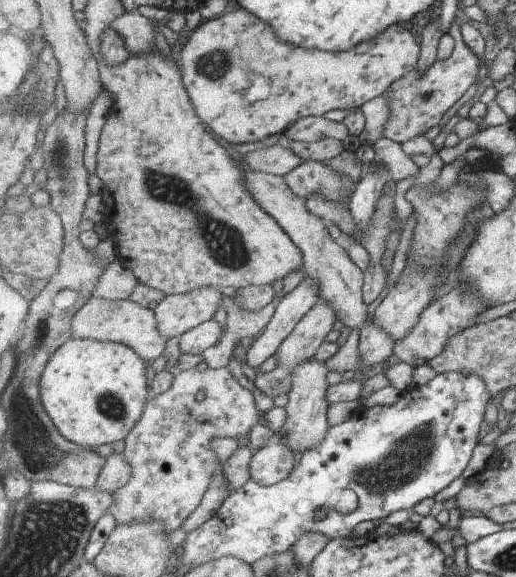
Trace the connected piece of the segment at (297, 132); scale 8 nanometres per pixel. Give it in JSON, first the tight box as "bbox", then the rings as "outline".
{"bbox":[284,116,351,143],"outline":[[[324,116],[300,118],[299,122],[294,122],[284,134],[292,140],[306,143],[316,143],[324,137],[333,137],[344,142],[351,136],[350,129],[344,123],[331,121]]]}

